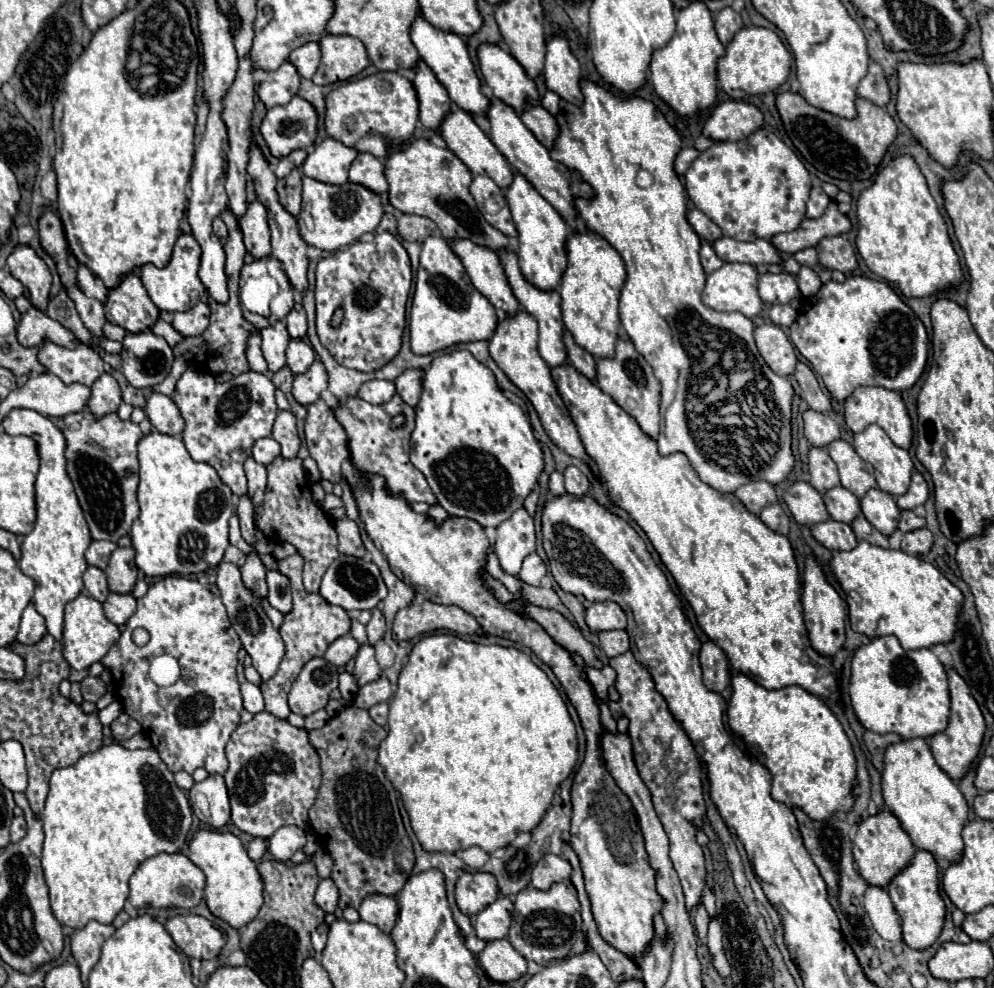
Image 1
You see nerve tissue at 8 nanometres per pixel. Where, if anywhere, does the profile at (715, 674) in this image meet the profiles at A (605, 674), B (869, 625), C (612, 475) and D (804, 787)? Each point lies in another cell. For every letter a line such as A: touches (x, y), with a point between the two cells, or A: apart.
A: apart
B: apart
C: touches (723, 651)
D: touches (730, 679)

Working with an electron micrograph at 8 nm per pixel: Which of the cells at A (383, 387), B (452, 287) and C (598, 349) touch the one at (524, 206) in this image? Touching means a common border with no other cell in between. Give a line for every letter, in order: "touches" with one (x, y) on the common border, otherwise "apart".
A: apart
B: apart
C: touches (567, 260)

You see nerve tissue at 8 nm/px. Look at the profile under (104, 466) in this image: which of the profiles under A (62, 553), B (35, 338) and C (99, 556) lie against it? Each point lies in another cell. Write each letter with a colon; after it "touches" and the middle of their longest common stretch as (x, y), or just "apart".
A: touches (73, 486)
B: apart
C: touches (105, 539)

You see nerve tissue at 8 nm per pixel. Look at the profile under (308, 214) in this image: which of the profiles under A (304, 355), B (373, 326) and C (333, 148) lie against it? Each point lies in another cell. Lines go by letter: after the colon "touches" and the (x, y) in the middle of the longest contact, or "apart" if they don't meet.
A: apart
B: touches (350, 243)
C: touches (324, 181)

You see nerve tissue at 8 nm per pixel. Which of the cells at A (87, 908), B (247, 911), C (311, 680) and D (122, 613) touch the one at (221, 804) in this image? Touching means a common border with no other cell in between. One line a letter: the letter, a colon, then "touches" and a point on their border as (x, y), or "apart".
A: touches (190, 804)
B: touches (213, 828)
C: apart
D: apart

